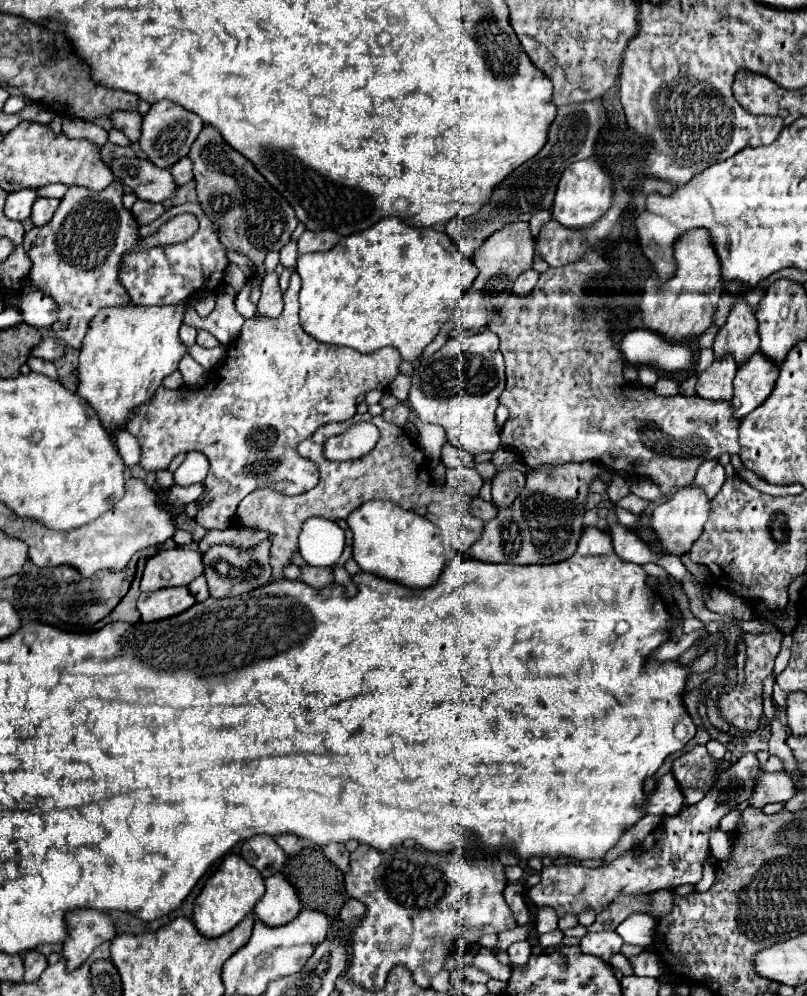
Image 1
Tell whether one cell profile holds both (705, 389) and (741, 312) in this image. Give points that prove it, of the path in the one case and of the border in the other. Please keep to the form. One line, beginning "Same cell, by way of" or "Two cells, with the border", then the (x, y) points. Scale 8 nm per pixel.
Two cells, with the border (716, 358), (722, 358), (725, 354), (730, 354), (735, 357), (735, 360), (737, 361), (738, 365)

